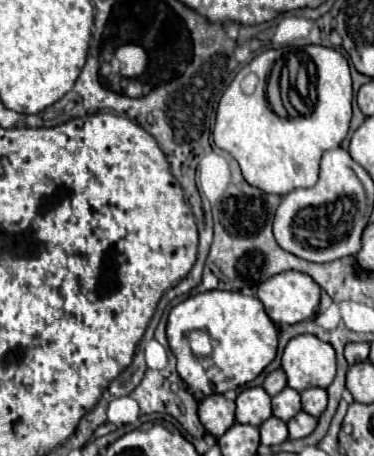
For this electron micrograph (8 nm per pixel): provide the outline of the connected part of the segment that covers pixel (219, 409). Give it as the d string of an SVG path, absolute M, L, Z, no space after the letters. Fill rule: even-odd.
M214 393L200 401L198 415L208 433L212 433L214 437L222 437L222 433L226 433L226 429L230 429L230 425L236 423L234 409L236 409L234 401L220 393Z

